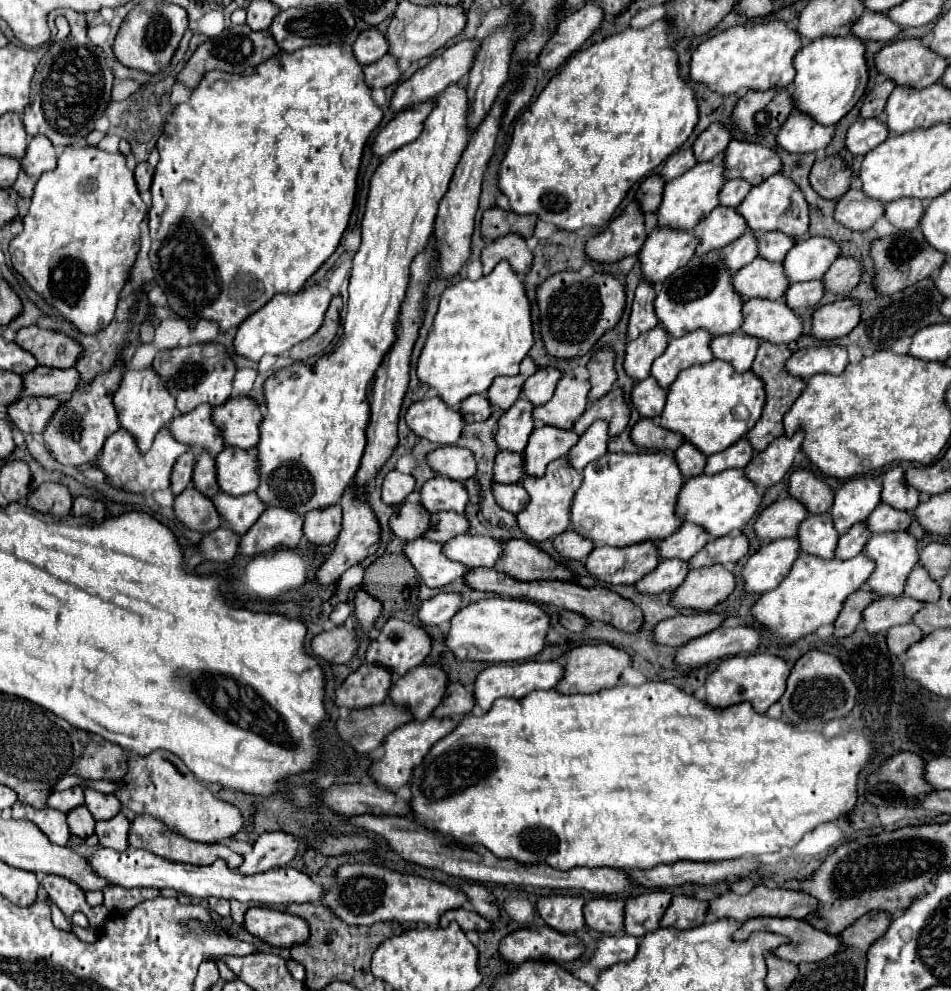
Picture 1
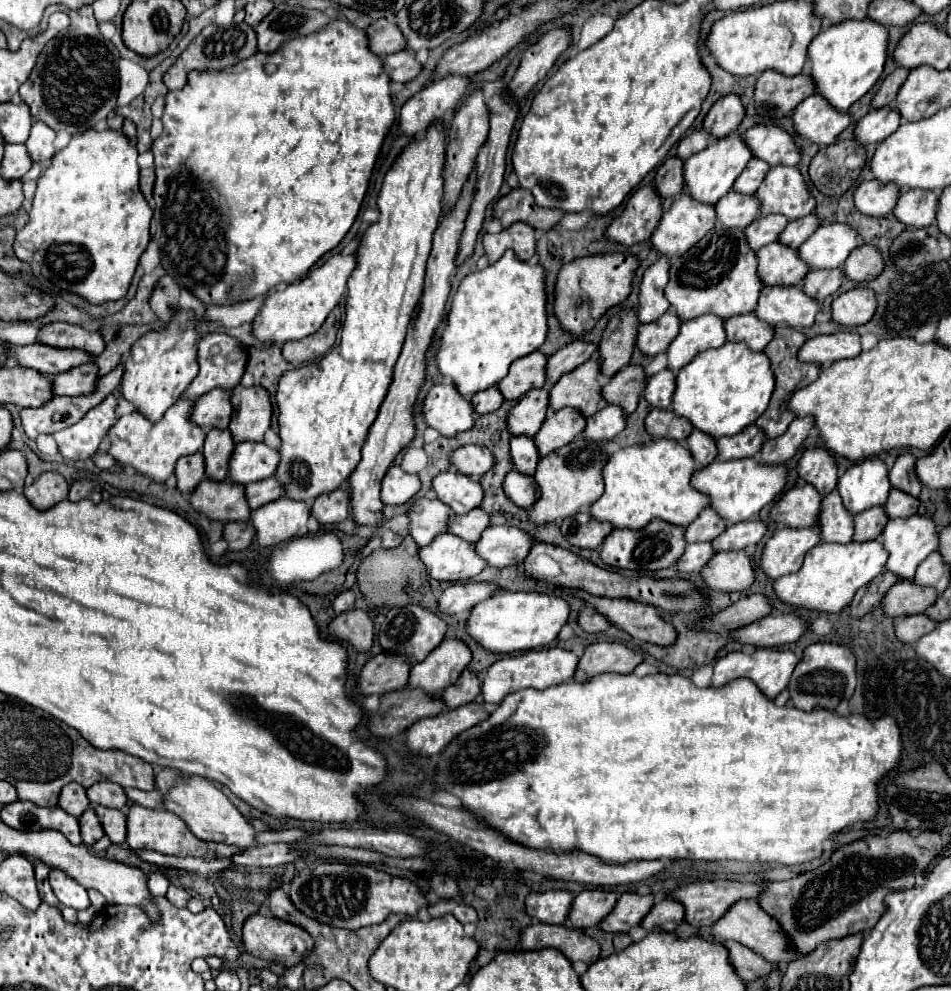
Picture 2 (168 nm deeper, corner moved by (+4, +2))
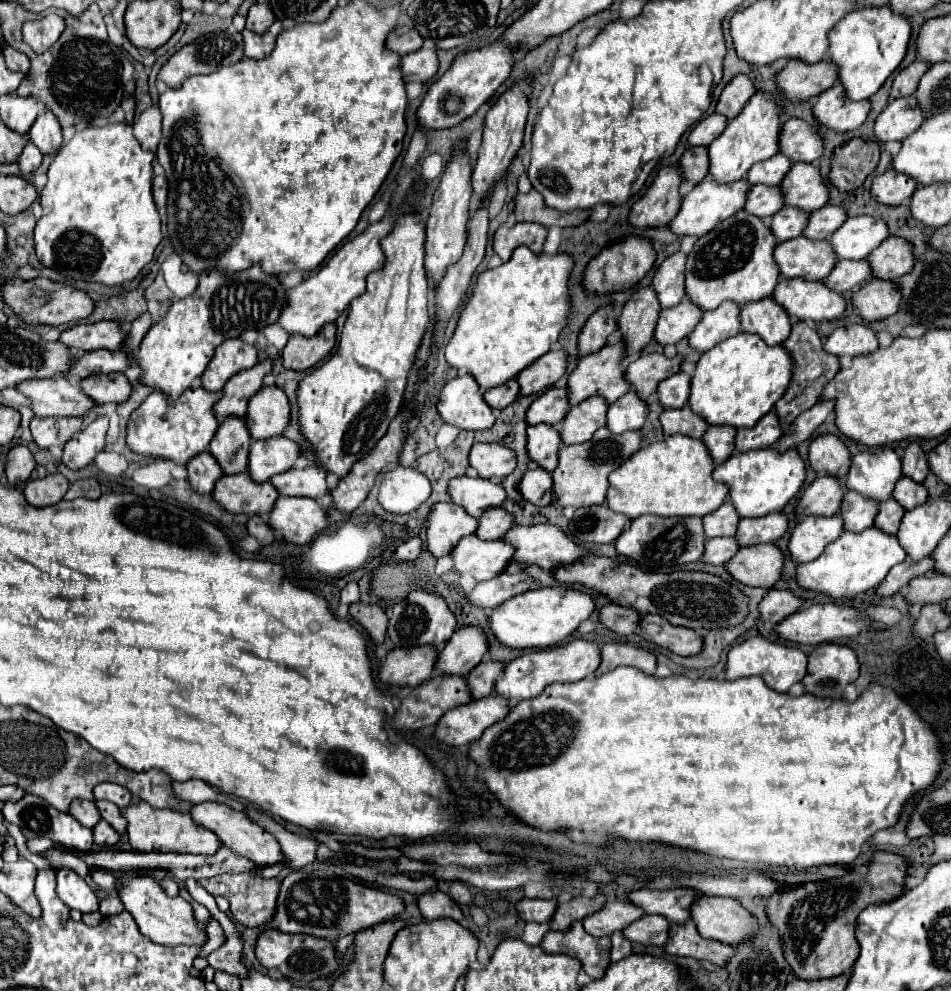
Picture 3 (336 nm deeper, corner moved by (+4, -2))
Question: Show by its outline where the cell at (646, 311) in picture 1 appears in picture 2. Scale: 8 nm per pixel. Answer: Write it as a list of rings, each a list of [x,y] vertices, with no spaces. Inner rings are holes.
[[[661,257],[643,275],[637,307],[641,323],[651,323],[669,309],[669,301],[665,299],[667,281],[669,281],[669,259]]]

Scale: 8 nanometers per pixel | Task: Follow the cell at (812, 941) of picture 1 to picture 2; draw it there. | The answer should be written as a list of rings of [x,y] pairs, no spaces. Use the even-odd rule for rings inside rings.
[[[741,899],[739,903],[733,903],[733,907],[727,909],[727,913],[713,925],[713,935],[717,939],[733,939],[733,941],[739,941],[741,945],[749,947],[751,951],[759,953],[761,957],[765,957],[767,961],[771,963],[783,963],[783,961],[789,961],[795,951],[789,947],[789,941],[787,937],[783,935],[779,923],[769,917],[757,901],[753,899]]]

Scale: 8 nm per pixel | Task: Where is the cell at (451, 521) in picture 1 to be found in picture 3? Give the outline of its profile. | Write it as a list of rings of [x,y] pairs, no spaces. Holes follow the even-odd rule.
[[[491,507],[479,517],[479,531],[475,531],[475,535],[485,541],[501,539],[511,529],[511,521],[513,519],[505,509]]]

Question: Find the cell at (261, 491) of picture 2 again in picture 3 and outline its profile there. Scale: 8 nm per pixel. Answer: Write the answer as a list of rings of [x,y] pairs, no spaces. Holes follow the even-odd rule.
[[[317,465],[305,469],[289,469],[269,479],[269,483],[287,497],[321,497],[329,493],[325,483],[325,471]]]

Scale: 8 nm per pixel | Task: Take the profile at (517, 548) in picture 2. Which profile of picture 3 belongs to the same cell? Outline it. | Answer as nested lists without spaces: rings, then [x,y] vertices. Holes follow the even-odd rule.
[[[553,525],[513,527],[511,531],[507,531],[507,535],[503,535],[503,541],[515,547],[511,561],[537,565],[541,569],[567,565],[587,555],[583,547],[575,545],[559,527]]]

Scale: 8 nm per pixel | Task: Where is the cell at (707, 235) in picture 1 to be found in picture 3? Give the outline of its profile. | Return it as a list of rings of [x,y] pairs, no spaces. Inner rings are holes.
[[[755,185],[749,189],[743,211],[767,221],[771,219],[779,209],[783,207],[783,195],[779,187],[767,187],[767,185]]]

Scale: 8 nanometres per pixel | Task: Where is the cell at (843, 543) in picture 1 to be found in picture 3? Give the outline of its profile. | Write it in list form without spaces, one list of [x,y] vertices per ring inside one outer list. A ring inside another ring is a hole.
[[[887,499],[883,503],[879,503],[879,511],[875,515],[875,527],[889,533],[889,535],[895,535],[897,529],[899,529],[899,521],[903,517],[903,507],[899,507],[899,503],[895,499]]]

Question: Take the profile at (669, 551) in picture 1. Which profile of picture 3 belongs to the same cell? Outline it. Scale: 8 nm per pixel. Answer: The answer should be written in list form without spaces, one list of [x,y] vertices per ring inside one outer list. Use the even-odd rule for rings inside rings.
[[[725,499],[717,511],[703,517],[705,535],[709,539],[711,537],[733,537],[737,531],[737,523],[739,523],[739,515],[729,499]]]

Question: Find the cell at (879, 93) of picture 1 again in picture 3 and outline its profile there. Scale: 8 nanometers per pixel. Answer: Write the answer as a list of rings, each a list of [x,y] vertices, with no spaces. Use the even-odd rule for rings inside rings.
[[[919,59],[915,63],[911,63],[909,67],[901,69],[897,73],[897,77],[893,79],[893,85],[891,85],[891,93],[889,93],[889,99],[897,99],[897,97],[909,97],[915,93],[917,89],[917,83],[919,79],[923,77],[923,73],[929,69],[927,63],[921,63]]]

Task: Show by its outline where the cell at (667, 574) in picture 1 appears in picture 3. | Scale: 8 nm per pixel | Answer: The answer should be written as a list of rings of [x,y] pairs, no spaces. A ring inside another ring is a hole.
[[[715,537],[715,539],[707,539],[705,541],[705,553],[703,553],[701,561],[703,563],[709,563],[709,565],[723,565],[737,551],[739,551],[739,545],[737,545],[735,537]]]

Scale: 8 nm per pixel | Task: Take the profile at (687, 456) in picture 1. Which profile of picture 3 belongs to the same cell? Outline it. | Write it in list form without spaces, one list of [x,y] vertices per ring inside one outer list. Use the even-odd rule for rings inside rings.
[[[709,427],[703,435],[703,443],[713,459],[715,465],[721,465],[727,457],[733,455],[735,447],[733,447],[733,437],[735,437],[735,429],[733,427]]]

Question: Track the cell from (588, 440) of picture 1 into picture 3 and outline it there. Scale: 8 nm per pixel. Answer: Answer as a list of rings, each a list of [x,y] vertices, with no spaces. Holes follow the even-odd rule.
[[[629,391],[607,409],[605,427],[613,433],[637,431],[645,423],[645,415],[647,415],[647,403],[643,403],[635,391]]]

